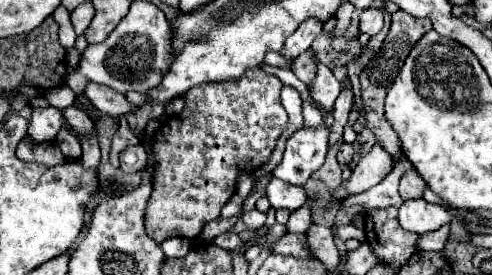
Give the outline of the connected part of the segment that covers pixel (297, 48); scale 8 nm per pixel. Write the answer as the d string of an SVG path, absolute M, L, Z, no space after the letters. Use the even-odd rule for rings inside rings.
M306 19L304 23L300 23L300 27L286 39L282 55L288 59L296 59L300 53L308 51L314 37L322 31L322 25L324 23L320 23L320 19Z

